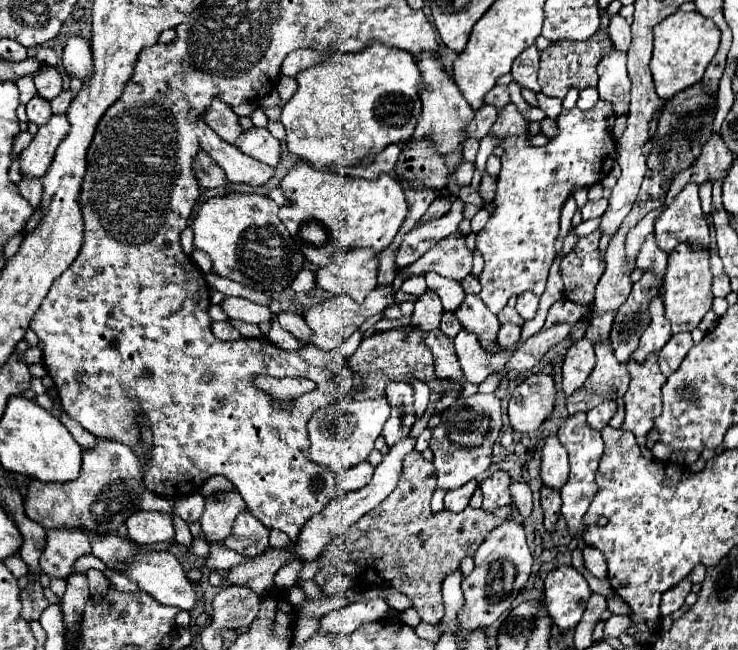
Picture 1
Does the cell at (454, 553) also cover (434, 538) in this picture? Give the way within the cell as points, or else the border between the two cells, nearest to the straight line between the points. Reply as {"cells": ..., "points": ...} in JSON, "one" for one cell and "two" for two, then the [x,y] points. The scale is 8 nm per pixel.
{"cells":"one","points":[[445,546]]}

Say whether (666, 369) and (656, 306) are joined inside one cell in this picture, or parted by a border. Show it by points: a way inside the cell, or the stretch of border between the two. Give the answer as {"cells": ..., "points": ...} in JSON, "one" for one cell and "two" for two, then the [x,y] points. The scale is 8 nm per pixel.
{"cells":"two","points":[[657,353],[660,353],[660,350],[663,350],[663,347],[666,345],[666,342],[670,340],[673,333]]}

